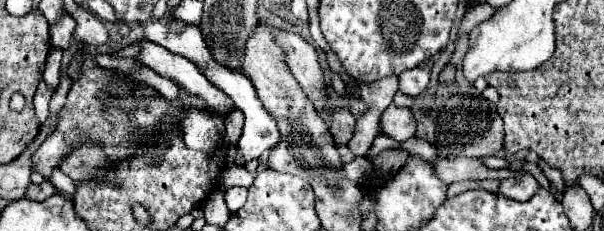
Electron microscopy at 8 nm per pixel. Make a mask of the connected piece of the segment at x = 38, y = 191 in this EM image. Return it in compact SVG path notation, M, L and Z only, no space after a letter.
M43 180L39 186L37 186L37 184L31 184L31 188L27 190L27 198L37 200L37 202L43 202L43 200L47 200L49 196L53 196L55 192L57 192L57 190L53 188L53 184L47 182L47 180Z

